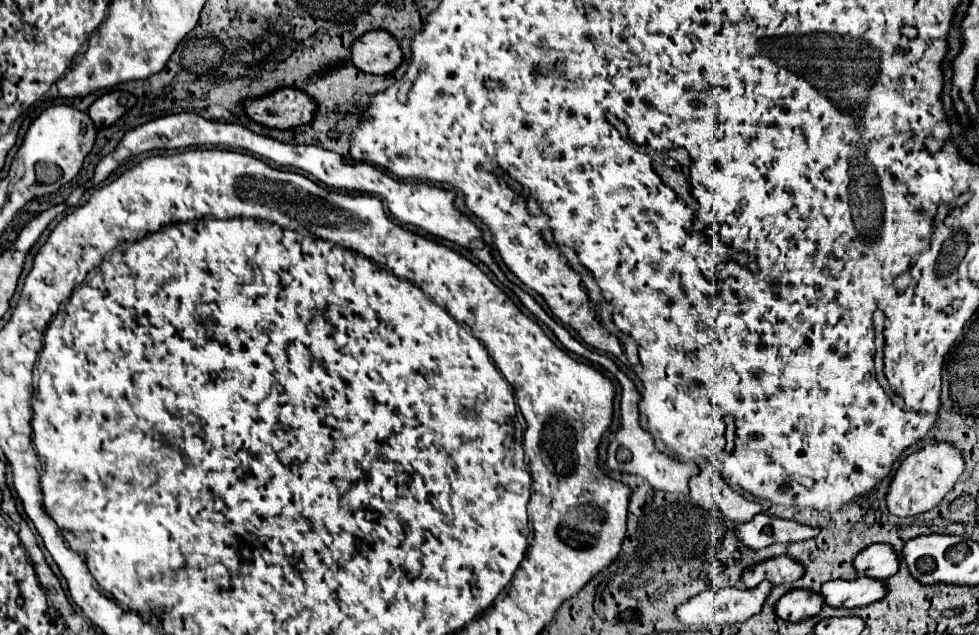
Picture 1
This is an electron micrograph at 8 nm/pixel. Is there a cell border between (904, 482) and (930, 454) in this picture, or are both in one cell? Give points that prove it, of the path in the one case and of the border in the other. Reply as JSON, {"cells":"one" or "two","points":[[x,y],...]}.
{"cells":"one","points":[[919,471]]}

